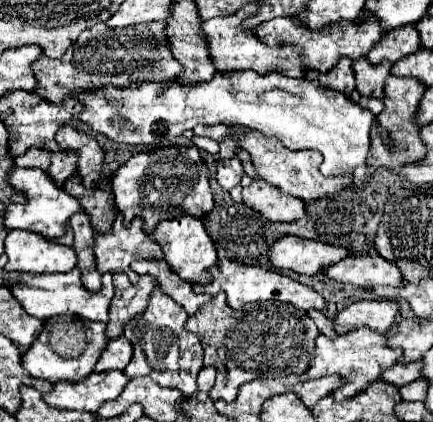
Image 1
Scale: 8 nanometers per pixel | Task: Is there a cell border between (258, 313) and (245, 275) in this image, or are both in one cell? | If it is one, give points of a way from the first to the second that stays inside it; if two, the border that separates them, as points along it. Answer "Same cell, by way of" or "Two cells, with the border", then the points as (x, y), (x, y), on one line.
Two cells, with the border (220, 291), (226, 293), (228, 304), (235, 309), (243, 308), (249, 303), (263, 303), (275, 300), (293, 304), (296, 308), (307, 311)

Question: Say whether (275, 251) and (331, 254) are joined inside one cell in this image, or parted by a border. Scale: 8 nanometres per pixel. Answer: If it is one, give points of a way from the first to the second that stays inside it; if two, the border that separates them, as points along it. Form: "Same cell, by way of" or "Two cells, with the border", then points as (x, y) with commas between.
Same cell, by way of (303, 256)

